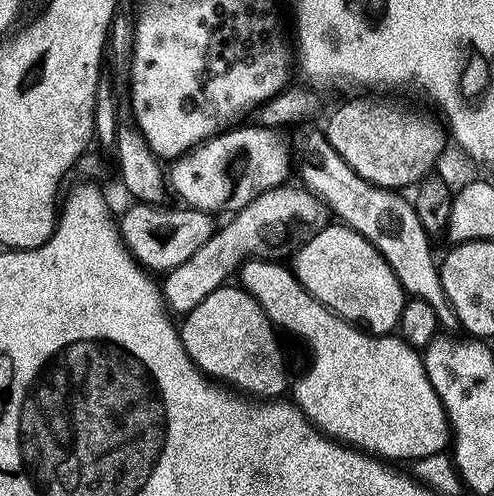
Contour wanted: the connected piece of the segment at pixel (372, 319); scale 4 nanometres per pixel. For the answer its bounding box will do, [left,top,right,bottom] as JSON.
[293,222,405,336]

